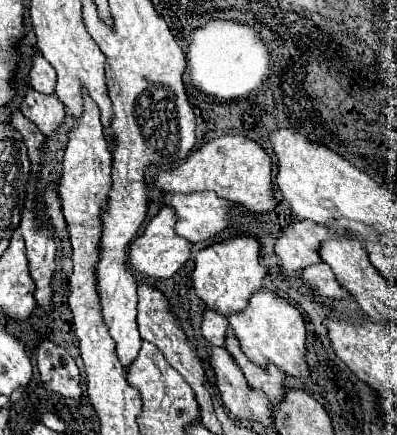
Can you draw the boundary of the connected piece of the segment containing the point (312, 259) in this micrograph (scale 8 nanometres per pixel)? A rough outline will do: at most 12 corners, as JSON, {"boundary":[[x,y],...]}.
{"boundary":[[307,219],[291,221],[275,241],[287,275],[321,261],[329,231]]}

